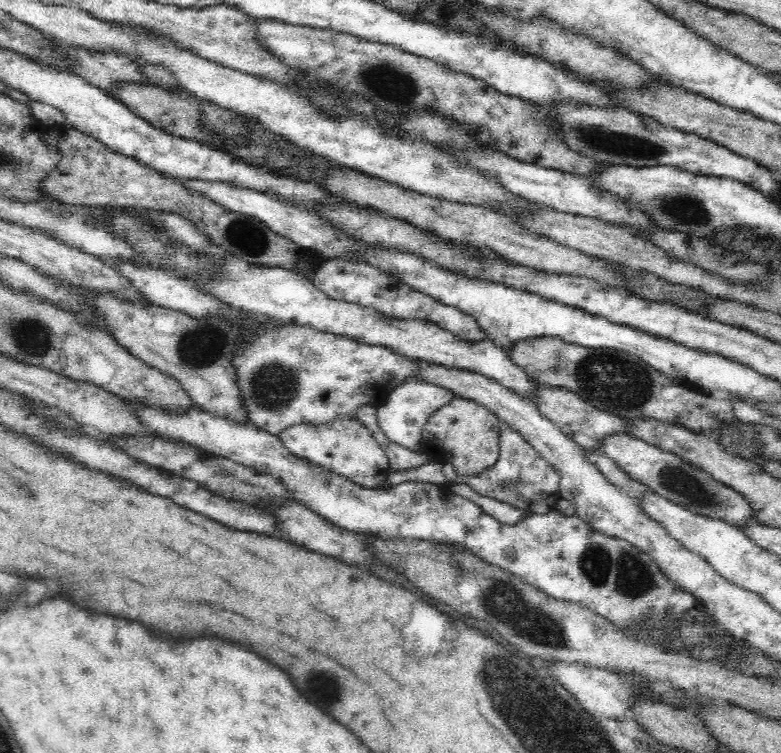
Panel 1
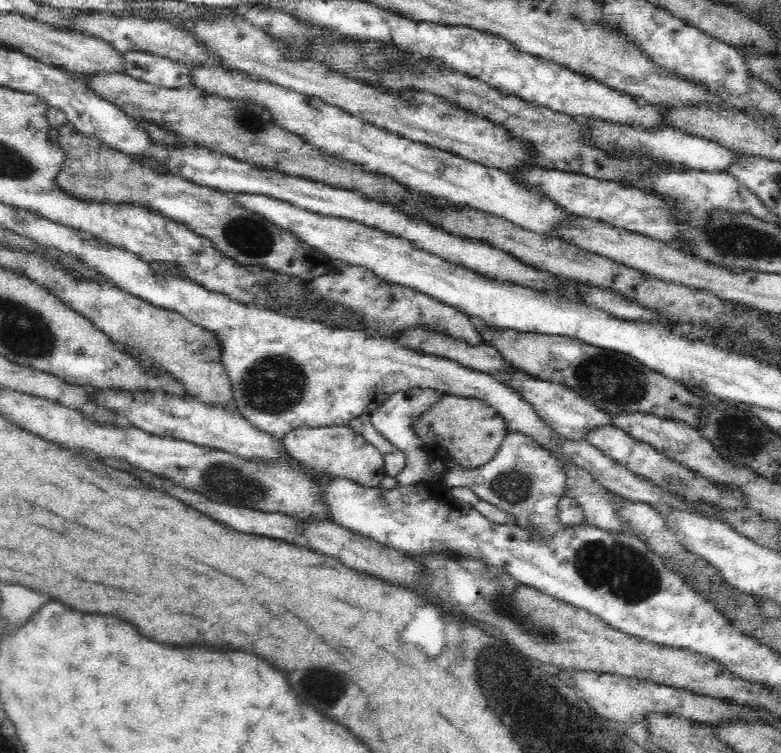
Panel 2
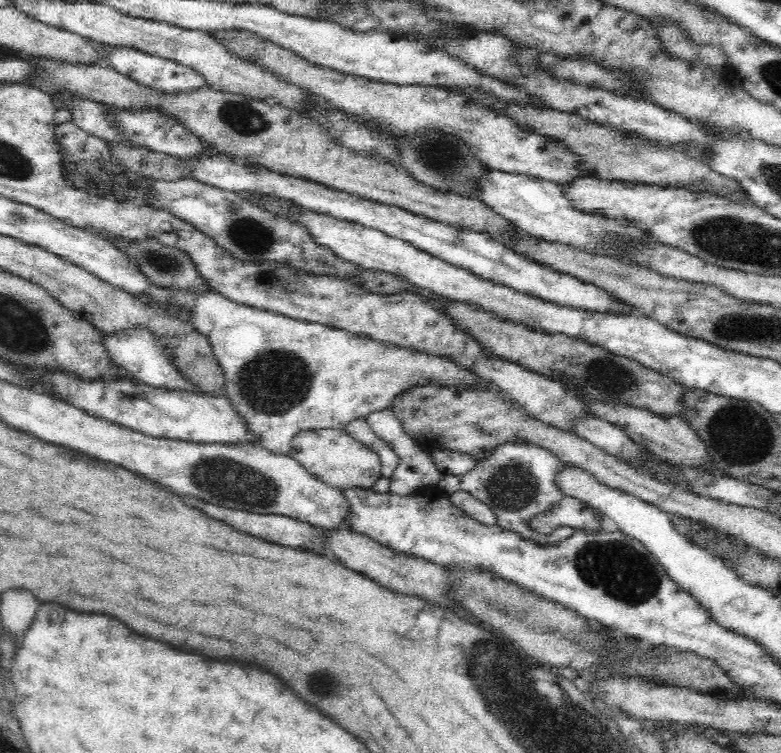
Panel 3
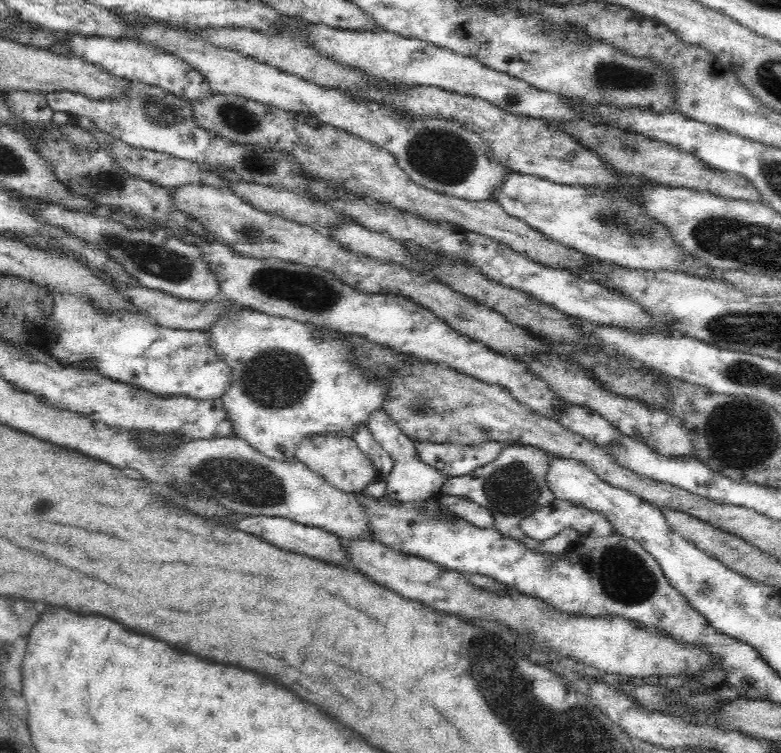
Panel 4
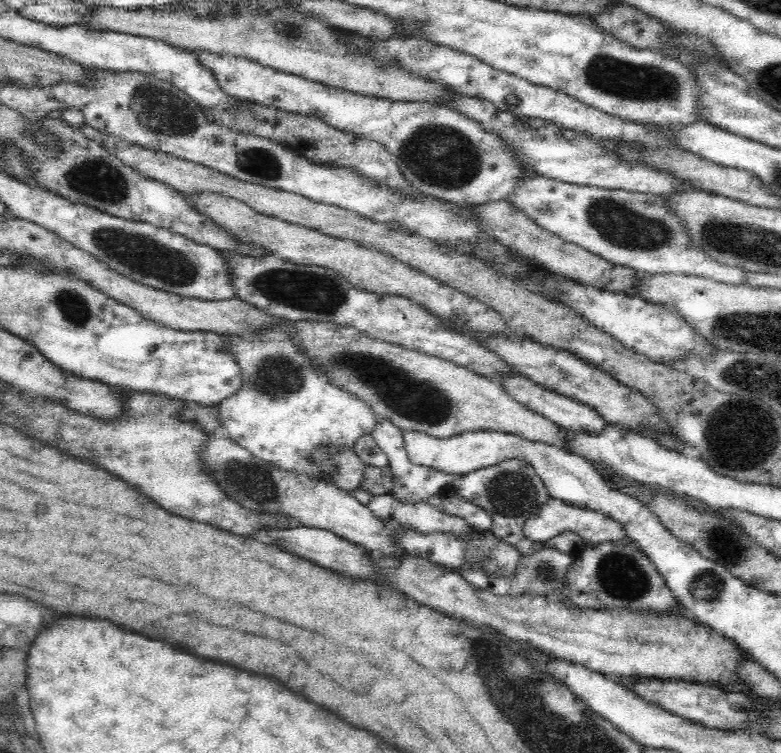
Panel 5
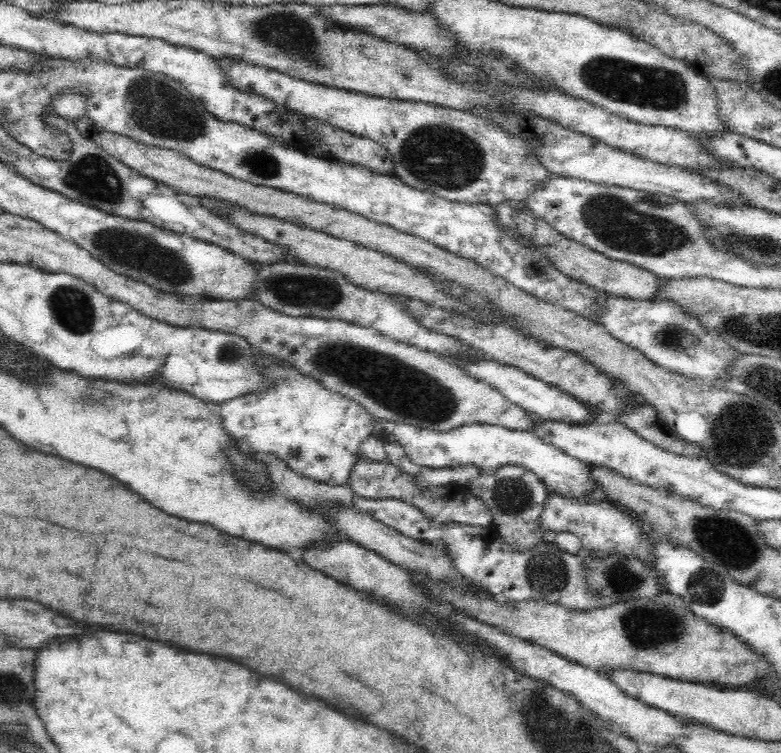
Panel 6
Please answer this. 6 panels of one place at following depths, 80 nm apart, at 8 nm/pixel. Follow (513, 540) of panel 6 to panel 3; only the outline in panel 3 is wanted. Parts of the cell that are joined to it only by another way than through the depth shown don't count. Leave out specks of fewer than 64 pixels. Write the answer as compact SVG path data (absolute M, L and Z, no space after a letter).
M530 442L505 443L495 447L492 454L483 461L466 474L444 475L438 487L447 496L460 491L470 493L493 509L500 528L517 532L525 540L542 547L560 544L574 536L576 529L570 527L558 527L550 536L537 534L528 527L528 520L532 516L552 508L558 500L562 500L562 493L556 489L554 478L564 471L565 464L554 453Z

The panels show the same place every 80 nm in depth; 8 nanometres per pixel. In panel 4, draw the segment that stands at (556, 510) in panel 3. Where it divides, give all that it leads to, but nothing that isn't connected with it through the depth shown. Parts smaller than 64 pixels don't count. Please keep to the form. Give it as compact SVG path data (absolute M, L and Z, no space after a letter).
M556 498L532 516L523 518L519 525L524 534L538 542L559 536L559 532L564 529L574 529L579 536L584 537L608 537L616 534L611 522L602 514Z

